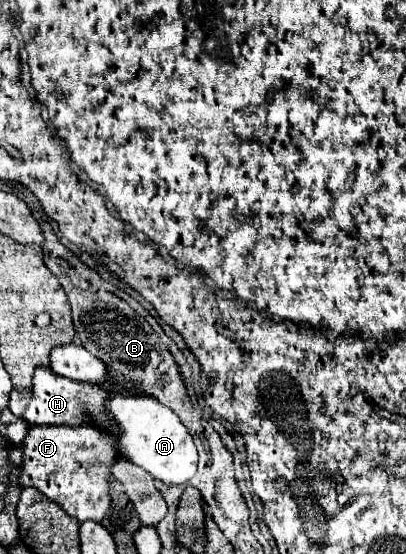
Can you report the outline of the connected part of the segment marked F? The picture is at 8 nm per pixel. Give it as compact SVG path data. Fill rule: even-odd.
M35 425L23 441L23 471L19 475L21 487L35 487L51 501L63 505L63 509L79 523L91 519L101 521L111 505L109 477L115 457L119 455L117 441L113 437L91 427L63 427L63 425Z

